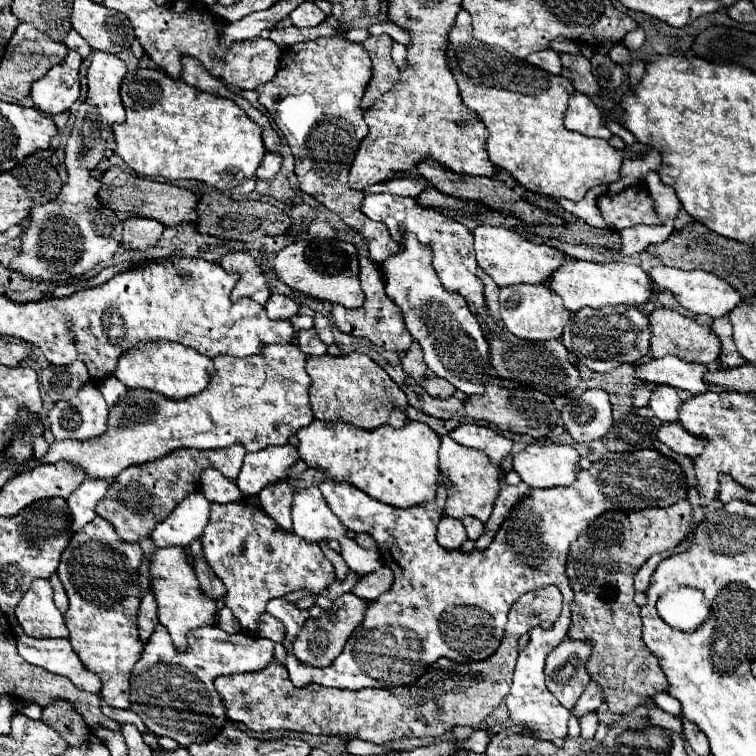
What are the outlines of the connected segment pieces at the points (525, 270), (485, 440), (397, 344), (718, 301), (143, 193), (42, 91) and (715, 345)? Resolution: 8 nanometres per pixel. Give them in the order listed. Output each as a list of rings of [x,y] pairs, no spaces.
[[[478,225],[474,231],[474,249],[476,249],[476,261],[478,267],[484,269],[500,287],[518,285],[518,283],[532,283],[532,285],[546,285],[552,271],[556,271],[562,265],[562,251],[534,243],[526,237],[522,237],[518,231],[504,229],[504,227],[490,227],[490,225]]]
[[[458,425],[450,433],[450,437],[464,447],[484,451],[494,463],[504,461],[504,457],[508,457],[514,447],[514,443],[508,437],[482,425]]]
[[[352,229],[346,233],[346,231],[340,231],[340,237],[344,241],[350,241],[358,247],[358,261],[360,261],[360,281],[362,281],[362,289],[366,293],[366,301],[360,309],[344,309],[340,305],[334,305],[334,325],[348,333],[348,335],[354,335],[354,337],[362,337],[362,339],[368,339],[372,341],[374,345],[378,347],[384,347],[388,351],[396,351],[396,353],[402,353],[406,351],[410,345],[412,345],[412,337],[402,321],[402,311],[390,301],[390,297],[386,297],[384,293],[384,279],[382,279],[382,273],[380,273],[380,267],[370,261],[368,257],[368,249],[362,241],[362,237],[358,237],[358,233],[354,233]]]
[[[654,267],[654,269],[650,269],[650,275],[658,287],[670,289],[676,295],[676,299],[680,301],[680,305],[684,309],[692,311],[694,315],[706,315],[710,319],[718,319],[718,317],[728,315],[742,301],[738,291],[732,289],[724,279],[720,279],[714,273],[682,271],[682,269],[674,269],[674,267]]]
[[[112,167],[102,175],[102,189],[98,193],[100,201],[108,205],[120,221],[126,221],[128,217],[148,217],[156,219],[162,225],[178,225],[178,223],[194,223],[196,221],[196,205],[198,205],[198,195],[170,185],[170,183],[158,183],[158,181],[148,181],[144,177],[138,177],[136,173],[122,171],[120,167]]]
[[[70,51],[62,63],[54,65],[42,79],[32,83],[30,97],[40,111],[58,115],[72,107],[72,103],[80,97],[80,63],[82,57]]]
[[[654,309],[650,313],[650,325],[652,325],[652,343],[650,343],[652,357],[674,355],[674,357],[678,357],[682,361],[702,363],[702,365],[718,361],[720,341],[716,339],[714,331],[708,325],[700,325],[694,319],[684,317],[674,309]]]

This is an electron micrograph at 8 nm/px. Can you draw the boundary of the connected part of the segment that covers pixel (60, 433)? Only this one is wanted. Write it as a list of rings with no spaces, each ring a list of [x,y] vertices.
[[[94,383],[82,385],[78,395],[56,401],[48,411],[48,425],[56,439],[92,439],[106,431],[108,405]]]

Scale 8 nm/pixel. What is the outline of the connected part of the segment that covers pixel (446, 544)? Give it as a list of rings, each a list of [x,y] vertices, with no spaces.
[[[442,517],[440,519],[436,537],[438,537],[440,547],[444,547],[448,551],[458,551],[462,547],[462,543],[468,539],[462,521],[452,519],[452,517]]]

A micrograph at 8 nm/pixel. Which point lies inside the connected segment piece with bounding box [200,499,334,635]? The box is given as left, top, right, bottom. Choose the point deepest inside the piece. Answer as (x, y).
(254, 557)

